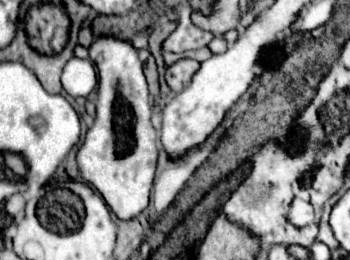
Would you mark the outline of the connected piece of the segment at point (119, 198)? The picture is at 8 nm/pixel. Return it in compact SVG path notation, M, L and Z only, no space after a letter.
M100 36L88 48L98 68L96 118L76 154L80 176L96 188L120 220L132 220L148 208L158 162L158 134L150 122L150 92L138 50L128 40Z

